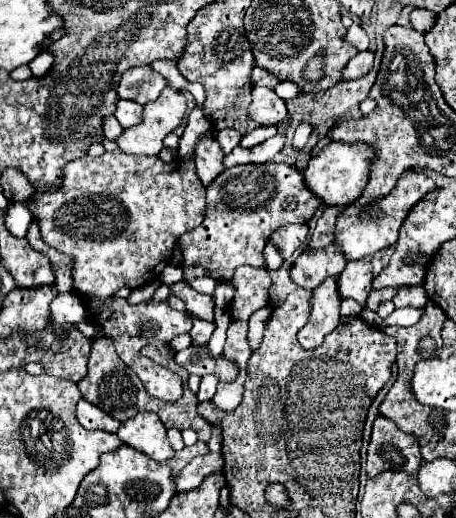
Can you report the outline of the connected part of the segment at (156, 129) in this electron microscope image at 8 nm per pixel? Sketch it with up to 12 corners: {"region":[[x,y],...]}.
{"region":[[164,88],[142,122],[114,142],[126,154],[158,156],[180,124],[186,98]]}

